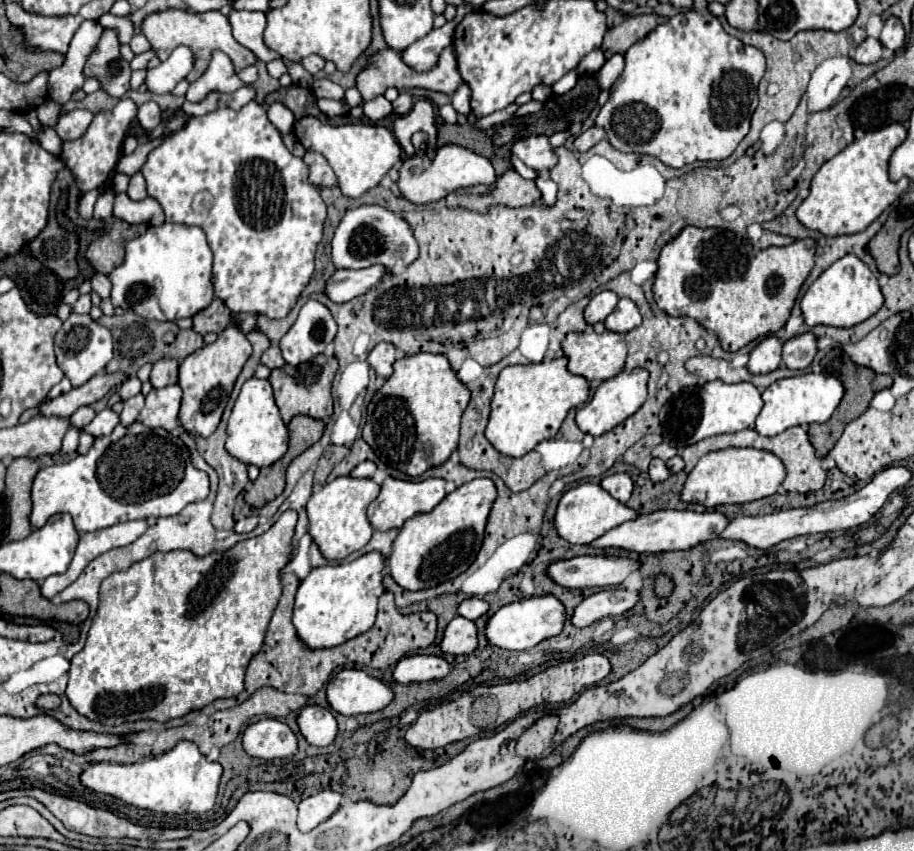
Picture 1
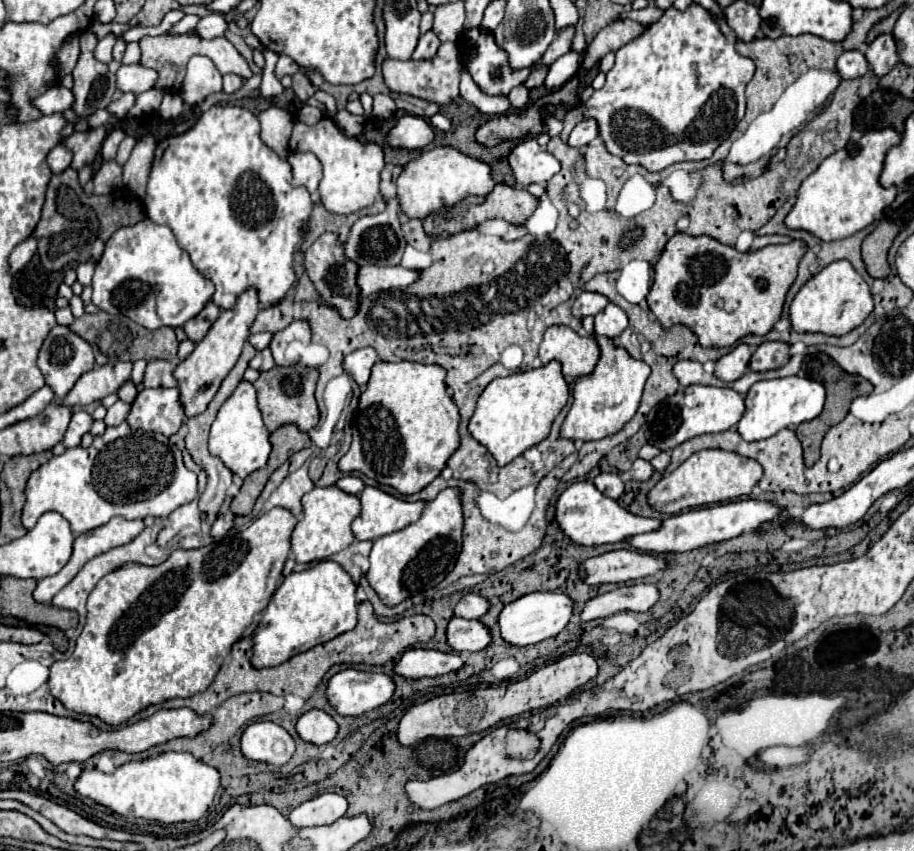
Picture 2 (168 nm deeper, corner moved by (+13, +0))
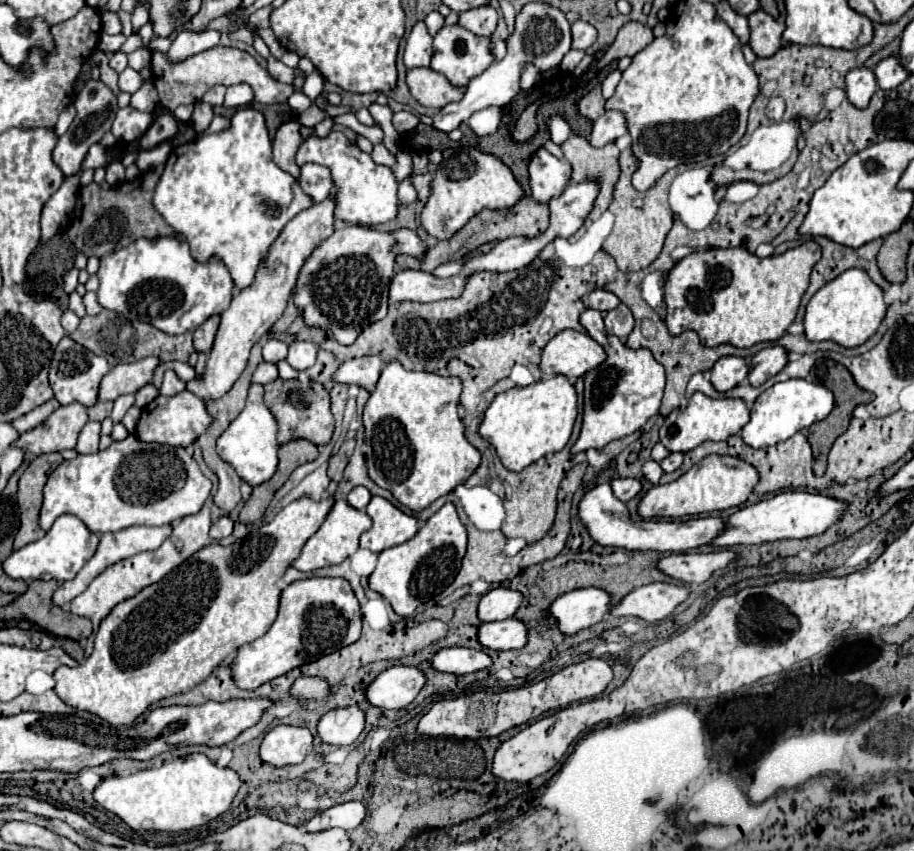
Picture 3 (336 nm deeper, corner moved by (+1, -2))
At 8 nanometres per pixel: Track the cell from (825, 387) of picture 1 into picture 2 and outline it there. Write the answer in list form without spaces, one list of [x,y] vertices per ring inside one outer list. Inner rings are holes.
[[[782,377],[770,381],[758,381],[746,395],[746,411],[738,423],[738,433],[744,441],[762,441],[776,435],[780,429],[800,425],[822,413],[824,387],[818,381],[806,377]]]

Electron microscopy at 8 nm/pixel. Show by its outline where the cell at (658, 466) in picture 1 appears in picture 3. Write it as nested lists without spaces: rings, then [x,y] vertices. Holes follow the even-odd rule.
[[[646,461],[646,463],[644,463],[642,473],[644,473],[644,477],[646,477],[650,483],[654,483],[654,485],[656,485],[656,483],[660,481],[660,477],[664,475],[662,467],[660,467],[656,461]]]

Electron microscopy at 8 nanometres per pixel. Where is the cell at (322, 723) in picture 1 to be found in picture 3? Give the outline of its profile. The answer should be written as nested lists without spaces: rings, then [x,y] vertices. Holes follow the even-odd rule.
[[[342,707],[324,713],[318,721],[322,743],[352,745],[364,729],[364,713],[358,707]]]

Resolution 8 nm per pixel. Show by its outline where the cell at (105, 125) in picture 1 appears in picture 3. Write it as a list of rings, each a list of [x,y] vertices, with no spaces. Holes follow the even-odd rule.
[[[146,81],[146,83],[132,95],[130,107],[138,109],[138,111],[154,111],[154,109],[158,107],[158,93],[154,93],[152,81]]]

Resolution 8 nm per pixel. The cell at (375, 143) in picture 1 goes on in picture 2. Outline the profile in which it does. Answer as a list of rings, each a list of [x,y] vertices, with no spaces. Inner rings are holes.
[[[324,117],[316,125],[296,123],[290,139],[290,151],[314,153],[322,167],[324,179],[320,181],[320,199],[322,205],[336,215],[350,215],[354,211],[370,207],[378,197],[380,171],[384,167],[384,153],[376,143],[360,143],[358,139],[344,137],[330,117]]]

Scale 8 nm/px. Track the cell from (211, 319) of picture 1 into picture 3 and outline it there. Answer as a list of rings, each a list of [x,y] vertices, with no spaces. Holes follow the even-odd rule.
[[[214,315],[214,317],[210,317],[204,325],[200,325],[200,327],[194,331],[194,349],[196,349],[196,351],[208,353],[208,351],[212,349],[218,323],[220,323],[220,315]]]

